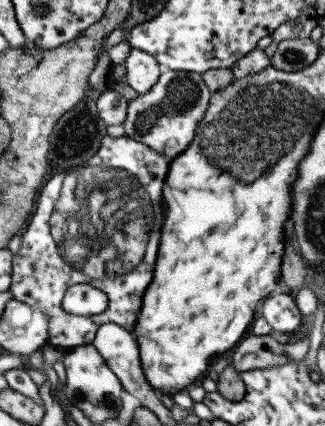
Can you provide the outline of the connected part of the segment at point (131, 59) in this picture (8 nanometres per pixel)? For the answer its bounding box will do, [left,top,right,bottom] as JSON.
[122,48,159,95]

